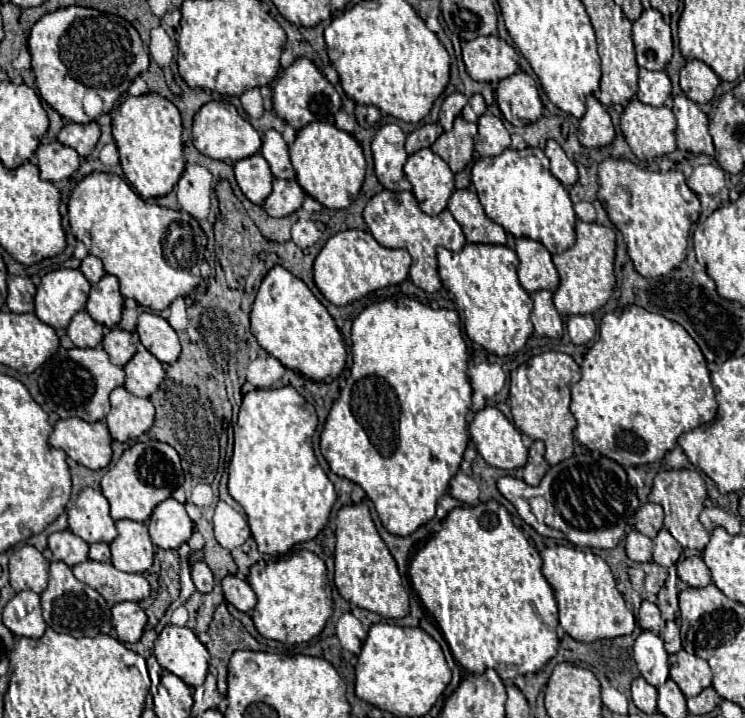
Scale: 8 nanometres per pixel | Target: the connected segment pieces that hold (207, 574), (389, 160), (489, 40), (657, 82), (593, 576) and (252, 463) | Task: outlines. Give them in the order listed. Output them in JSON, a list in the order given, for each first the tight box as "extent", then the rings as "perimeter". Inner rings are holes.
[{"extent":[191,562,213,592],"perimeter":[[[195,562],[191,566],[191,578],[195,582],[195,588],[199,592],[211,592],[213,590],[213,572],[205,562]]]},{"extent":[371,124,411,192],"perimeter":[[[385,124],[371,142],[375,176],[391,192],[411,190],[411,184],[403,174],[403,164],[407,160],[407,152],[403,146],[405,132],[397,124]]]},{"extent":[463,36,517,82],"perimeter":[[[499,36],[475,38],[463,46],[467,74],[479,82],[499,82],[517,70],[517,52]]]},{"extent":[637,68,671,106],"perimeter":[[[645,68],[639,70],[637,100],[649,106],[663,106],[669,94],[671,94],[671,80],[663,70],[661,72],[651,72]]]},{"extent":[541,546,635,642],"perimeter":[[[553,546],[541,552],[543,576],[551,584],[559,604],[559,625],[577,642],[595,642],[631,634],[635,628],[633,612],[627,610],[615,578],[603,558],[581,552],[573,546]],[[629,612],[629,614],[627,614]]]},{"extent":[227,386,337,554],"perimeter":[[[293,386],[253,390],[243,396],[237,426],[234,427],[234,450],[233,458],[229,462],[227,486],[233,500],[237,500],[243,506],[251,534],[257,542],[257,550],[263,554],[285,554],[291,546],[315,538],[329,520],[329,512],[337,494],[313,452],[311,438],[315,426],[315,408],[307,404],[307,400]]]}]

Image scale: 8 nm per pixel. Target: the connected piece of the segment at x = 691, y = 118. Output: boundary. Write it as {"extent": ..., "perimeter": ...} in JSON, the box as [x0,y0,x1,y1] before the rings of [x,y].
{"extent":[673,94,715,156],"perimeter":[[[685,94],[673,98],[673,114],[677,118],[677,148],[713,156],[715,148],[707,130],[707,114]]]}

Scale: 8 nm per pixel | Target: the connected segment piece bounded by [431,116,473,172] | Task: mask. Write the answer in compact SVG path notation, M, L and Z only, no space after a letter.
M461 116L455 118L453 130L449 134L441 134L439 140L431 146L431 150L439 154L453 172L459 172L473 156L473 136L469 130L469 122L465 122Z

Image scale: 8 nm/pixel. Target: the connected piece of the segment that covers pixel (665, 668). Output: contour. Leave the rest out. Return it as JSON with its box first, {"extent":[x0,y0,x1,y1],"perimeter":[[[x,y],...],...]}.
{"extent":[633,632,669,686],"perimeter":[[[641,632],[633,646],[633,656],[641,676],[653,684],[661,686],[669,678],[669,664],[667,652],[663,648],[663,638],[655,636],[653,632]]]}

